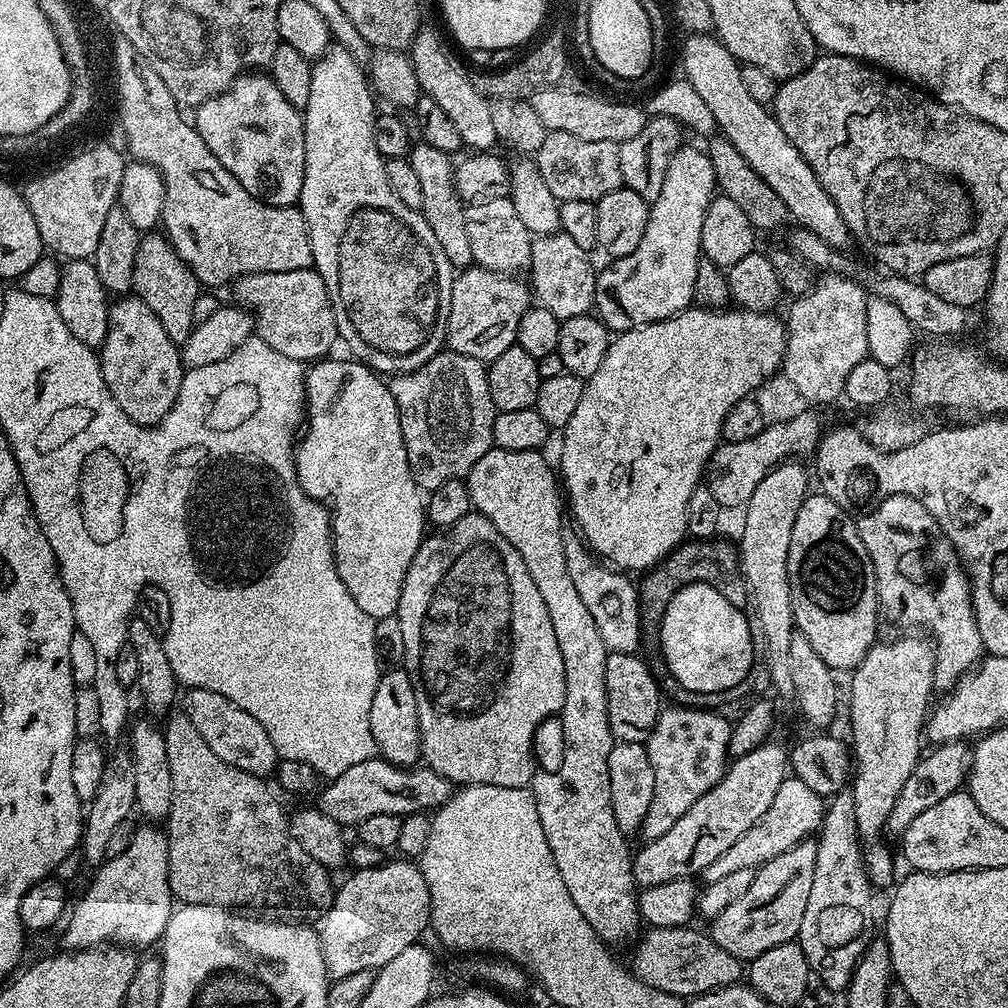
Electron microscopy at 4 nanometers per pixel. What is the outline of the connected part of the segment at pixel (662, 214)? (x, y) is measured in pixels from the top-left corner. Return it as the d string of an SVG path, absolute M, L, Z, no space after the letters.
M682 146L666 166L666 182L648 209L646 230L638 250L617 256L596 274L594 312L609 333L619 334L643 324L669 320L693 303L694 274L702 259L702 218L717 191L707 151Z

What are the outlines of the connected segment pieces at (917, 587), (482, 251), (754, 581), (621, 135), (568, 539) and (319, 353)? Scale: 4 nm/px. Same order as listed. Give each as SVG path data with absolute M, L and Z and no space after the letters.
M894 494L879 502L881 504L873 512L856 520L856 529L874 566L880 616L925 624L932 631L936 654L935 687L951 690L985 655L982 634L978 634L978 622L972 609L968 574L955 546L918 498Z
M508 196L490 198L490 202L468 204L465 207L466 235L470 242L472 263L477 268L485 268L491 272L520 274L532 263L532 233L522 226L518 214L514 210L514 202Z
M785 462L779 464L774 470L770 470L770 474L766 474L766 478L762 478L762 482L758 482L758 486L754 486L754 494L750 494L747 504L742 509L744 515L744 529L740 532L740 540L738 539L738 551L740 553L740 572L744 575L746 582L746 590L748 591L748 604L752 608L751 615L754 617L755 627L764 638L764 648L768 651L768 668L772 671L772 684L786 698L792 696L792 683L790 682L790 638L794 631L794 621L792 618L792 595L790 594L790 578L788 577L788 551L790 550L790 534L794 534L794 518L798 518L798 510L802 510L802 502L810 494L808 488L808 476L810 480L810 472L803 468L800 462Z
M537 88L535 94L530 97L530 102L537 112L538 118L542 118L542 126L546 126L549 132L565 132L574 134L574 138L586 138L586 142L614 142L622 145L628 139L641 133L646 119L643 107L636 104L623 104L620 100L604 100L603 95L596 94L593 100L585 96L572 96L571 93L545 92Z
M576 534L565 535L564 549L566 550L566 570L570 570L570 579L578 590L578 598L582 598L586 610L590 610L590 618L594 618L594 626L598 626L598 634L602 634L602 642L609 652L637 651L636 647L642 644L642 629L640 626L640 606L642 597L635 583L627 580L629 577L623 571L609 566L601 557L597 556L583 539Z
M315 267L302 270L286 270L285 272L255 272L249 276L241 276L235 281L235 303L252 313L254 332L261 340L265 340L278 354L286 354L286 358L294 358L301 362L315 362L327 357L332 343L337 343L338 333L336 319L332 309L332 299L326 290L326 282L316 273Z

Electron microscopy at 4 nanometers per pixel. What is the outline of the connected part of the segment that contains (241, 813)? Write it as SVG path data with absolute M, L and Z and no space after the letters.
M173 711L163 721L162 731L166 738L166 759L170 762L170 774L174 785L174 802L170 806L170 814L166 821L168 873L170 874L170 890L173 897L181 905L209 904L212 907L229 910L265 908L268 911L265 913L275 914L288 922L304 922L307 921L307 916L317 915L316 917L319 917L327 912L334 895L334 883L332 884L331 878L328 877L331 876L329 869L323 868L318 862L314 862L314 858L310 858L310 854L306 854L306 850L302 850L302 846L298 846L298 842L288 825L289 817L286 812L284 816L283 806L276 801L277 793L275 791L272 793L268 789L269 781L254 774L246 774L246 770L238 770L234 766L230 766L230 762L222 762L222 758L218 758L218 754L214 754L214 750L210 750L210 746L206 746L206 742L202 742L202 734L198 734L198 730L194 730L194 722L190 722L190 718L183 711Z

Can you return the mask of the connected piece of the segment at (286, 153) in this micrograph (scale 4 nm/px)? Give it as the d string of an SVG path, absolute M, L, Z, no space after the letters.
M251 71L236 77L235 83L222 94L202 102L197 108L196 132L210 146L210 154L238 178L238 182L254 198L263 204L273 204L279 208L295 205L302 194L304 181L304 117L301 109L290 106L282 90L272 80L271 75Z

